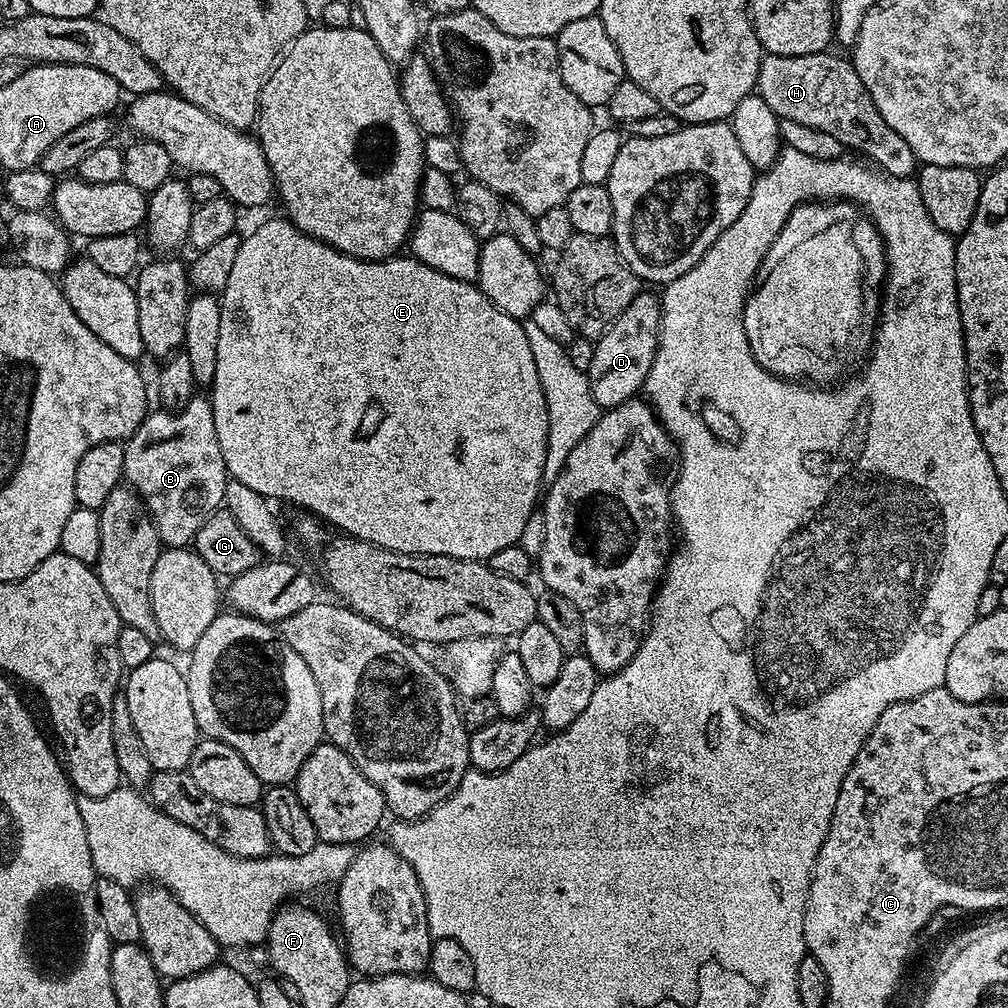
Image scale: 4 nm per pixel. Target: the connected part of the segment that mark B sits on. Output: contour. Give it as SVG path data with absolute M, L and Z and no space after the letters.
M197 394L181 412L149 411L131 438L124 444L124 480L143 500L148 513L156 523L160 543L164 548L186 548L195 541L202 522L210 514L221 511L224 495L228 492L230 477L218 446L218 430L214 430L212 402L207 395Z

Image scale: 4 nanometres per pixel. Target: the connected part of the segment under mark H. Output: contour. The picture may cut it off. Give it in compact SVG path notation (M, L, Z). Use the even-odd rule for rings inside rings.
M832 50L802 54L801 56L770 56L765 55L760 62L755 91L764 99L766 106L774 110L774 114L781 120L802 122L802 126L814 126L814 130L822 130L822 134L830 134L844 144L845 149L861 152L879 171L897 176L903 180L915 177L918 172L918 161L914 150L902 139L895 130L886 126L886 118L878 114L878 106L874 106L874 98L862 86L862 78L854 70L854 66L847 59L835 56Z

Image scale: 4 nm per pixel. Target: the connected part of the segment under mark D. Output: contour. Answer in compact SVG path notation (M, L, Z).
M642 290L618 314L604 335L595 341L594 362L590 362L588 381L594 394L594 402L602 410L618 406L633 399L643 389L644 380L650 374L650 366L656 357L656 342L660 338L660 296L651 296Z

